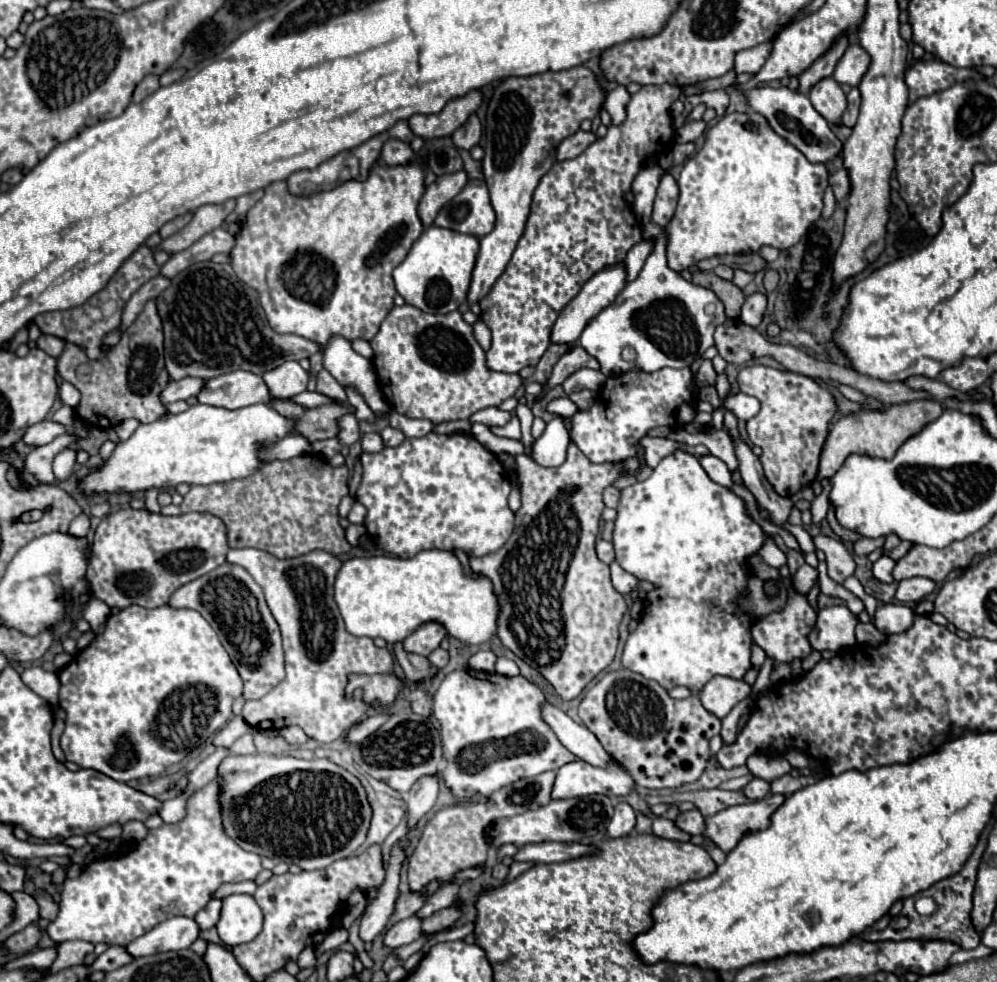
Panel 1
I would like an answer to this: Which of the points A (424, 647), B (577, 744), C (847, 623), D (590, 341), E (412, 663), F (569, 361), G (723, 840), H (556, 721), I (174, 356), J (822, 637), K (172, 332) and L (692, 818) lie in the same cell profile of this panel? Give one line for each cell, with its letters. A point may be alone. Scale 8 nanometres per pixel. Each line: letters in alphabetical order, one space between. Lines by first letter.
A
B H
C J
D
E
F
G
I K
L

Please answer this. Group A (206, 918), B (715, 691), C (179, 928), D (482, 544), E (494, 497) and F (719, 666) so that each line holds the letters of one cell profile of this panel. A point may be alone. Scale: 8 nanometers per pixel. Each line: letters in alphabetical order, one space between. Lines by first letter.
A
B
C
D E
F

